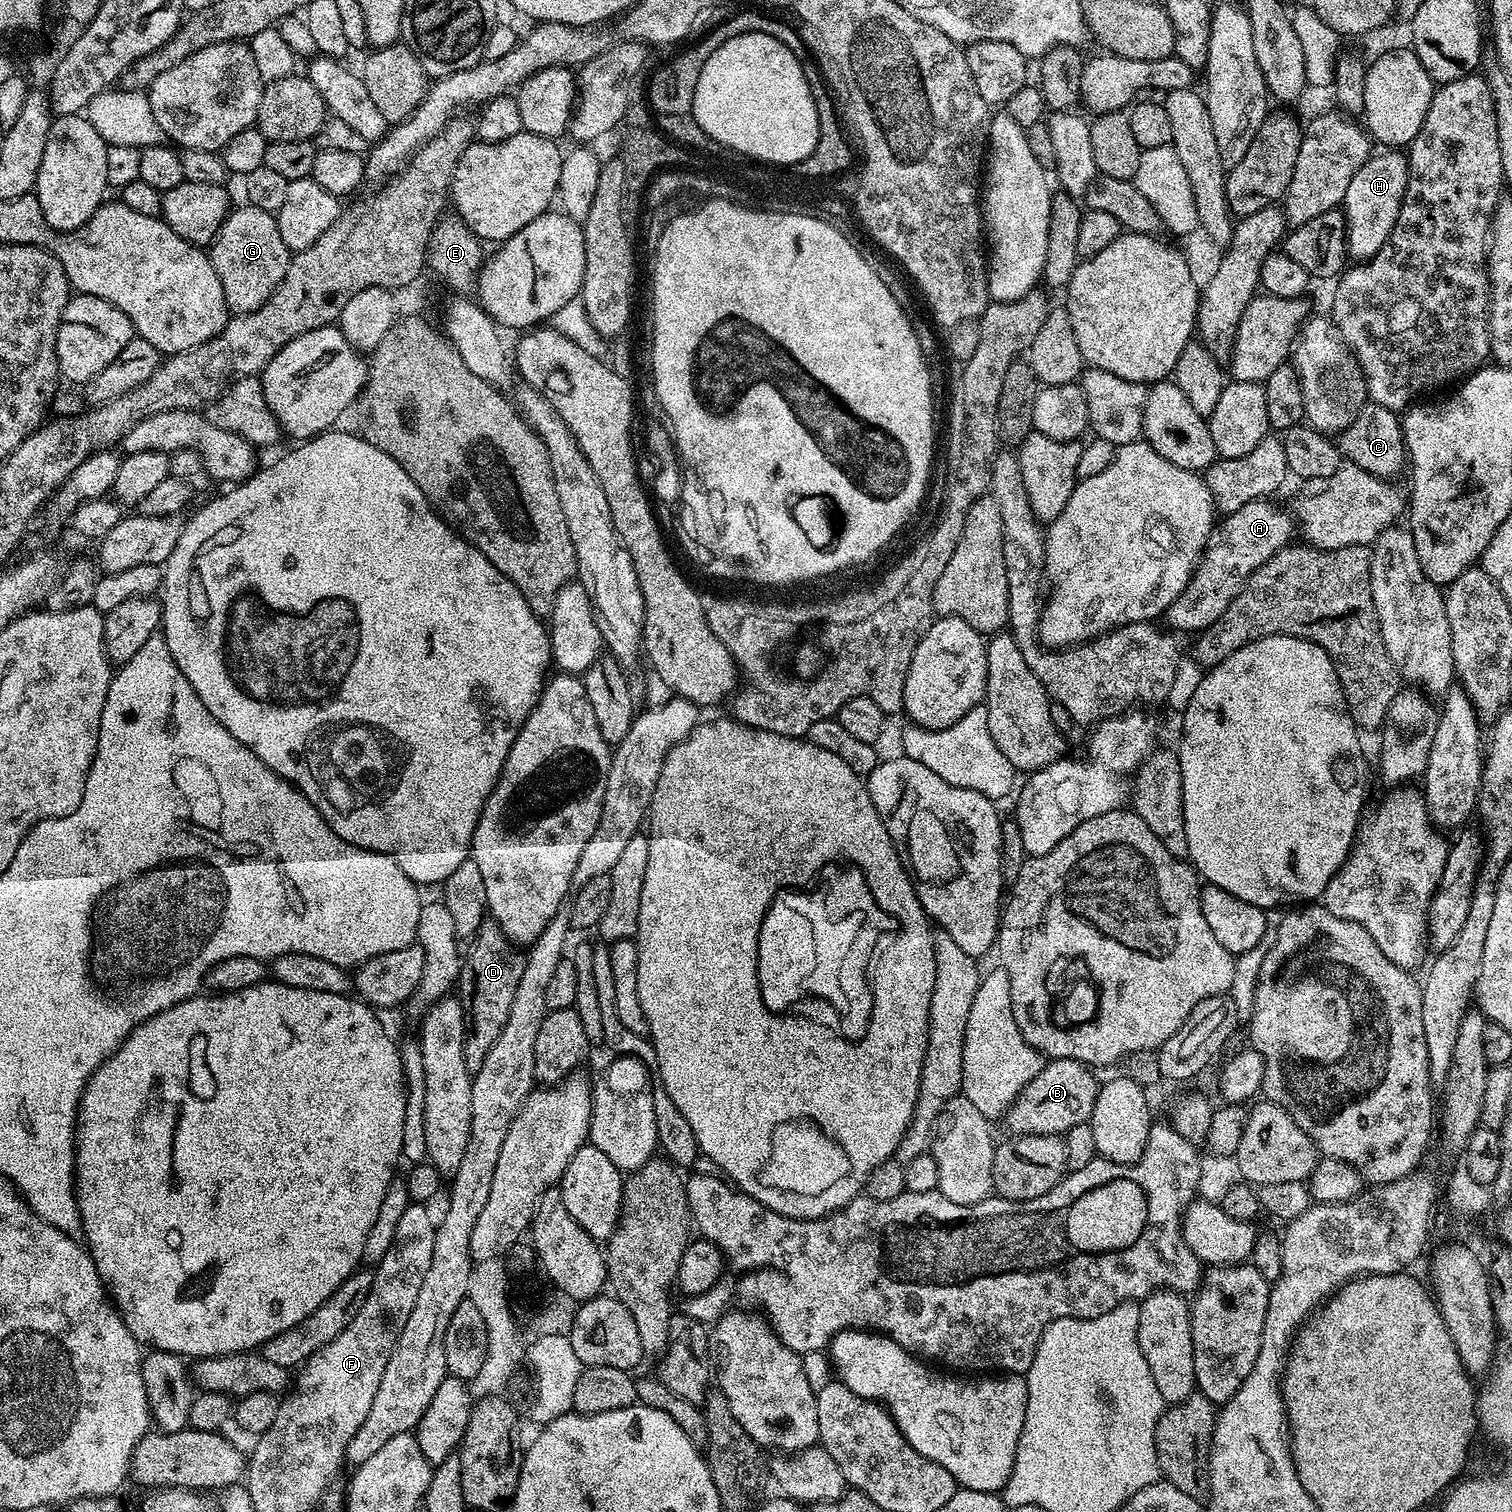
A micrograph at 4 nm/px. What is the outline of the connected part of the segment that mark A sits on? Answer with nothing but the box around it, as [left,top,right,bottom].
[1163,498,1294,634]

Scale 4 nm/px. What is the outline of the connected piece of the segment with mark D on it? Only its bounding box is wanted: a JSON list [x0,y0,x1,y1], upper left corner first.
[458,918,525,1074]

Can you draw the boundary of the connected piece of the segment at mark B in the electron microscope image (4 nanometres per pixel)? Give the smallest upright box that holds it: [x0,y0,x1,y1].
[1002,1060,1098,1136]

